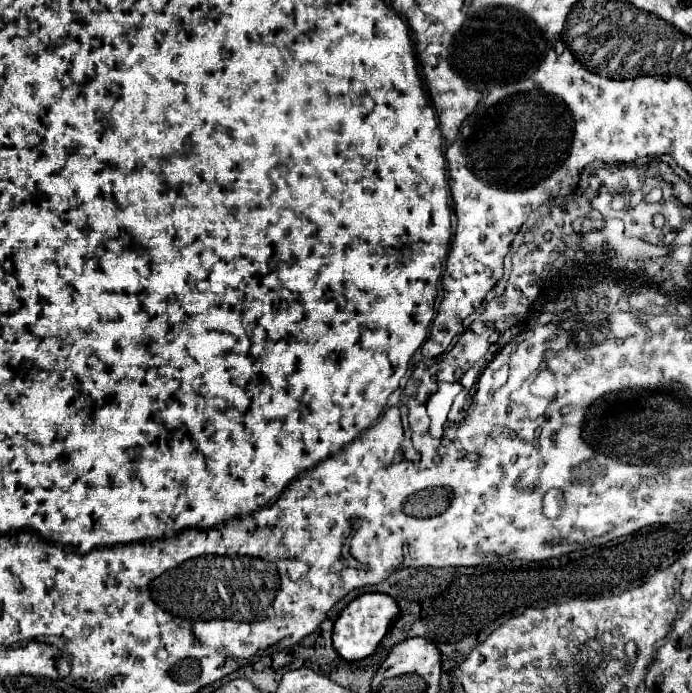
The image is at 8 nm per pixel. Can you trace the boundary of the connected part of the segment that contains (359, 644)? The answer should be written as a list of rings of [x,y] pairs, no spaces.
[[[364,593],[360,597],[352,599],[334,623],[334,633],[332,633],[334,649],[346,661],[356,661],[356,659],[364,659],[364,657],[372,655],[376,651],[378,643],[382,641],[382,637],[388,633],[388,629],[398,619],[398,615],[400,615],[400,609],[390,595]]]

